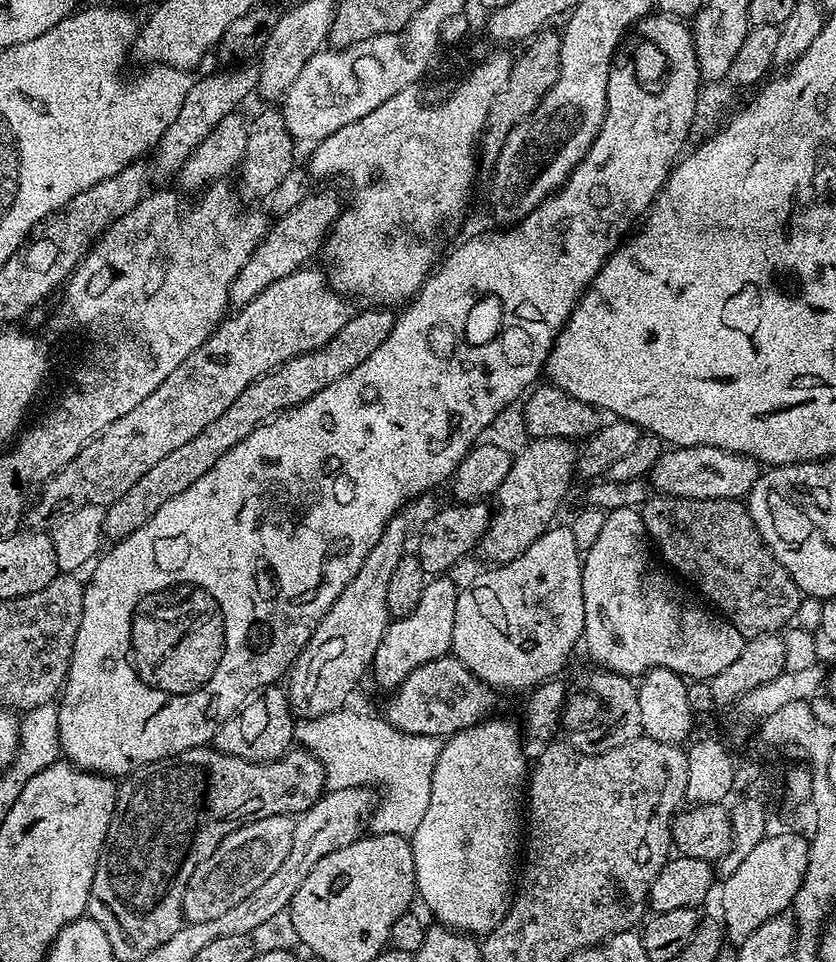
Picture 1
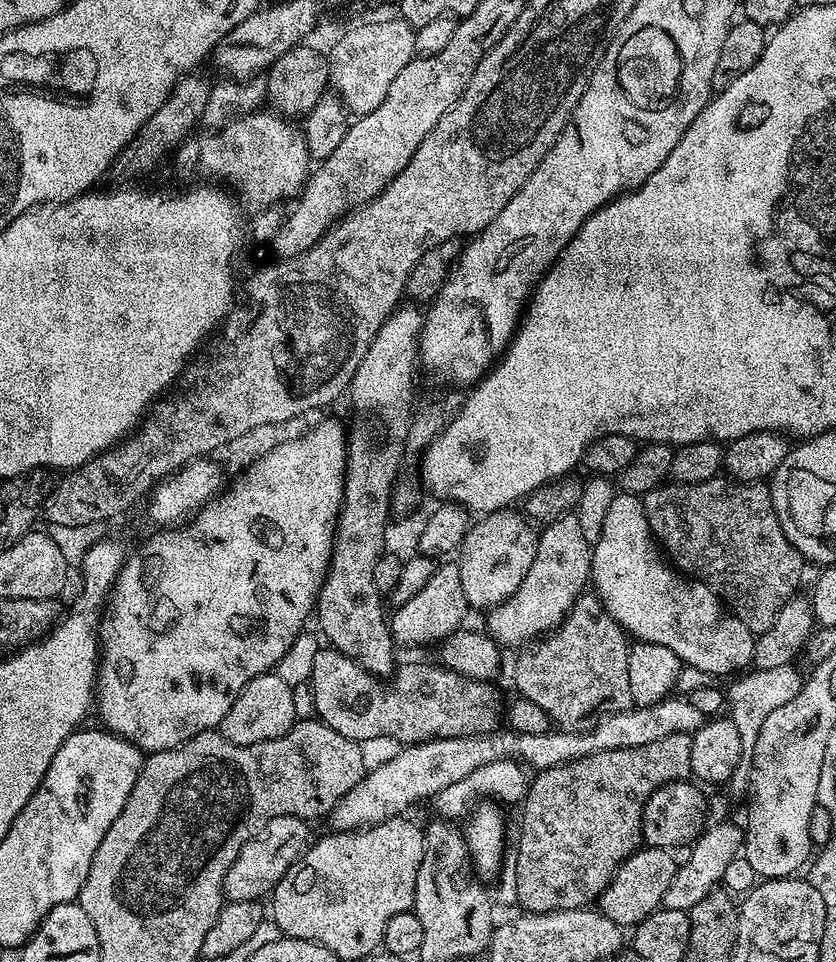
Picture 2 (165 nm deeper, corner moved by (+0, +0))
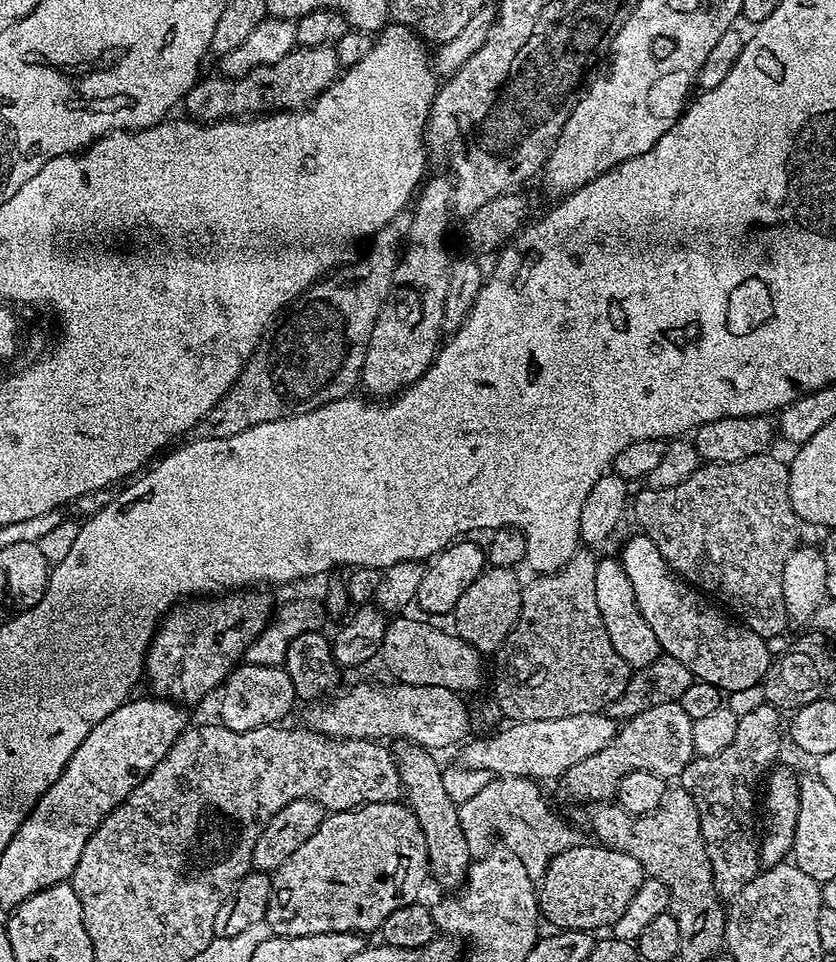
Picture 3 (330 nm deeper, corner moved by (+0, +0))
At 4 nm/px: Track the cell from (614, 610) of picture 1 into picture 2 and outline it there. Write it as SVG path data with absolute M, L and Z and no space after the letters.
M617 491L616 497L610 502L610 506L606 509L606 522L602 522L602 534L600 540L592 549L592 575L590 577L591 587L601 602L604 603L604 609L617 620L620 627L624 629L629 637L635 638L637 641L646 644L657 644L658 646L666 646L666 650L674 650L674 654L678 654L681 665L697 667L698 670L708 671L709 674L717 678L723 676L731 677L733 674L740 674L745 671L753 663L752 655L754 654L755 642L757 637L750 631L737 616L732 615L727 607L722 603L719 596L701 580L685 578L665 557L662 555L661 549L658 547L657 541L652 535L650 526L646 522L646 510L644 509L643 499L629 492Z

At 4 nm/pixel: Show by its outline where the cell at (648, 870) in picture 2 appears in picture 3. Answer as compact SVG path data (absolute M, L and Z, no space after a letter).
M587 842L582 846L574 846L564 853L558 853L547 861L548 869L544 872L544 881L538 884L538 899L543 919L549 920L556 930L576 928L579 932L592 932L596 928L615 925L630 902L636 891L646 878L646 869L640 864L638 858L628 852L619 852L613 848L597 846Z

